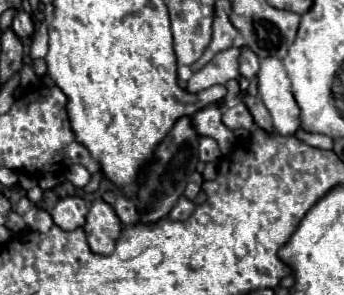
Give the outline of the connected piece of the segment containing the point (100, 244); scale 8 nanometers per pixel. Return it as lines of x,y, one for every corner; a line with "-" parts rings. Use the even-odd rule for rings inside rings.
95,201
87,213
83,229
87,235
87,243
95,253
111,255
115,249
115,241
121,235
121,221
109,203

